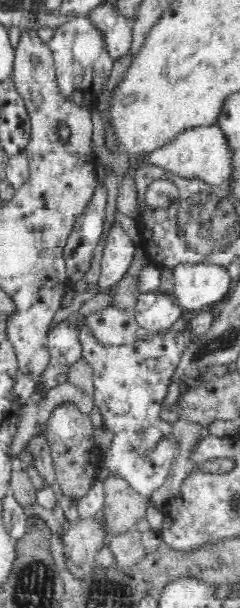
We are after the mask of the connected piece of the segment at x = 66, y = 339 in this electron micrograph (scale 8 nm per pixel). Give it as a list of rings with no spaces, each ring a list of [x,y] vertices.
[[[67,319],[50,327],[46,340],[51,357],[55,362],[69,365],[82,357],[79,332],[75,326],[69,324]]]

